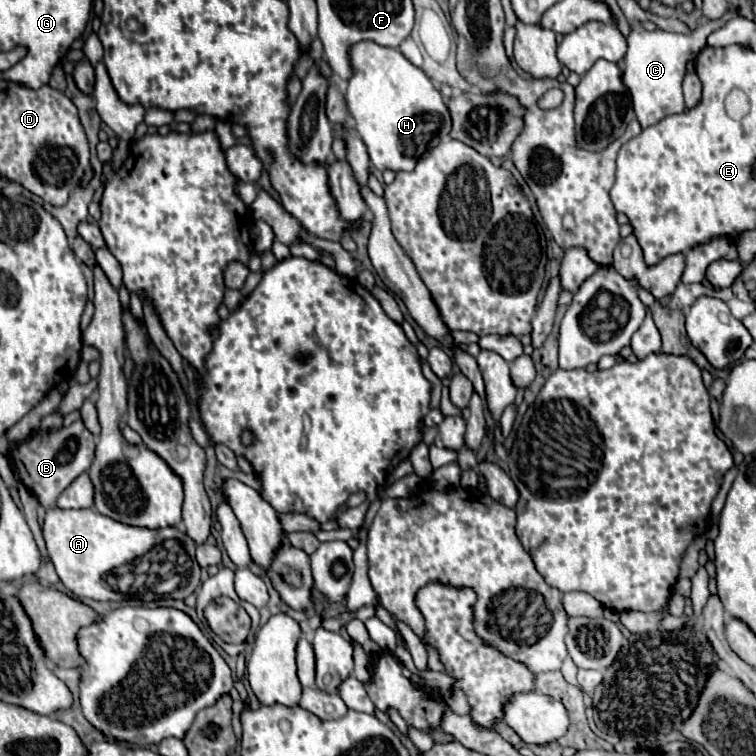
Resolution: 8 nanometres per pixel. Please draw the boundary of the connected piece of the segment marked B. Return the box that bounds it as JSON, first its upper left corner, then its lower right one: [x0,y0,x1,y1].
[10,421,94,509]

